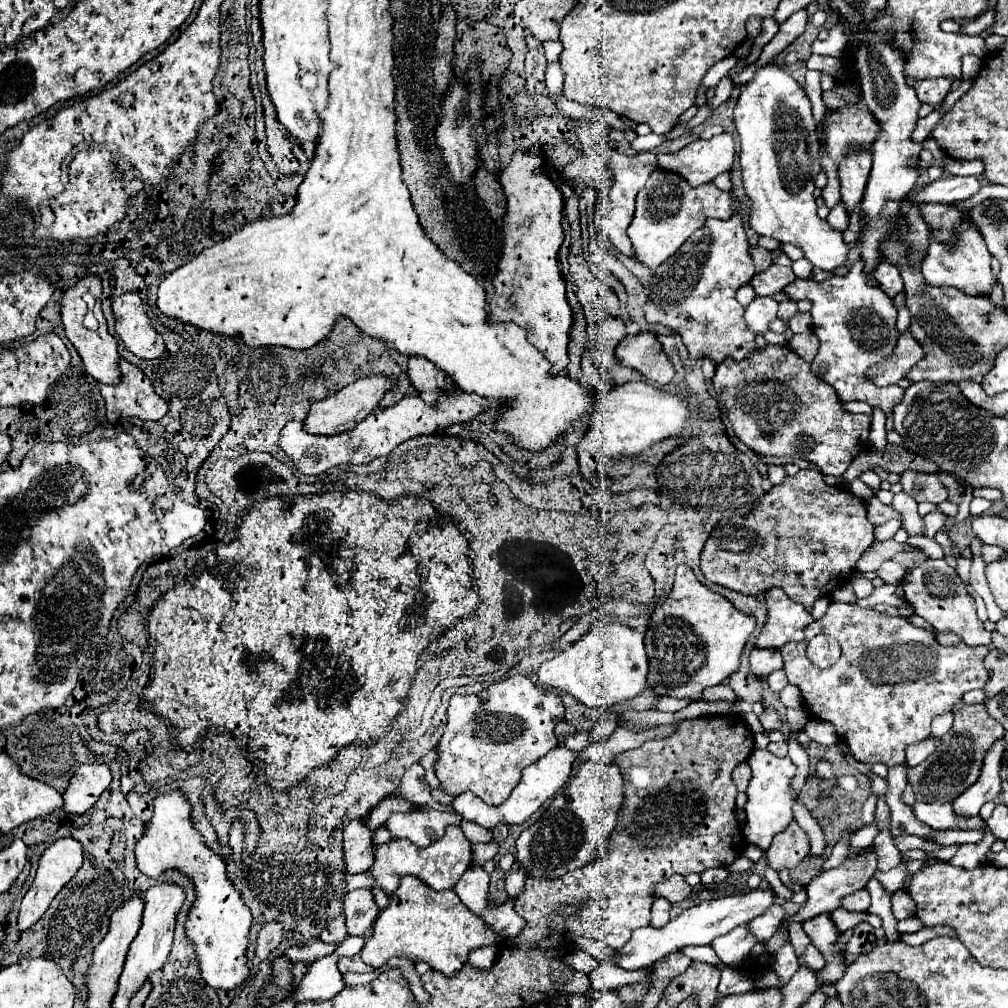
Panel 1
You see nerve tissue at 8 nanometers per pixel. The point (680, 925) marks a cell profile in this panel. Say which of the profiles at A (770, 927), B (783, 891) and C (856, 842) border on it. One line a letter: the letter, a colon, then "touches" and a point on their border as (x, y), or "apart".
A: touches (762, 914)
B: touches (772, 889)
C: apart

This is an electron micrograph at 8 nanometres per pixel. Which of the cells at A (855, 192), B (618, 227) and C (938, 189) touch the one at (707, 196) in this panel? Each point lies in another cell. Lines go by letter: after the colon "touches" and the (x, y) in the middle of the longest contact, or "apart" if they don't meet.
A: apart
B: touches (633, 215)
C: apart

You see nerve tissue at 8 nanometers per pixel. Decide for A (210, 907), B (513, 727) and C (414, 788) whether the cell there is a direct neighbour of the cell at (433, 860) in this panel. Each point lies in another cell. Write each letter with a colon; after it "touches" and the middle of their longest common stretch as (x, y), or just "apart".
A: apart
B: apart
C: apart

